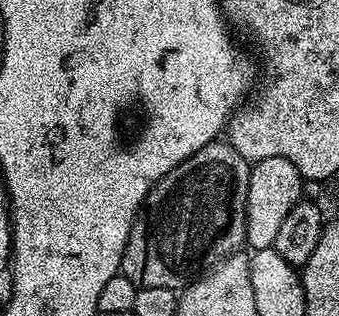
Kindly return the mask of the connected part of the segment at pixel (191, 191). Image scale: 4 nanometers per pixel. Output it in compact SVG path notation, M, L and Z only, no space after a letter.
M227 141L208 143L191 155L148 191L140 213L132 222L130 237L122 253L120 274L136 288L183 289L201 273L237 254L246 243L246 189L250 185L250 163Z

